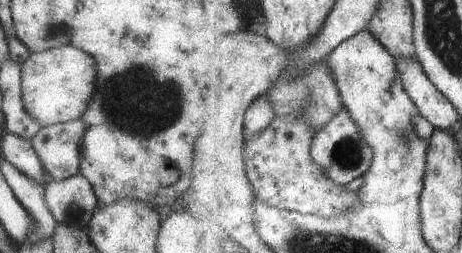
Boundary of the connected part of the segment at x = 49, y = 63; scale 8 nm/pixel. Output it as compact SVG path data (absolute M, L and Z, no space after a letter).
M69 44L40 52L30 52L22 63L20 71L20 103L22 111L30 115L40 127L78 119L88 107L94 91L94 64L92 57Z

